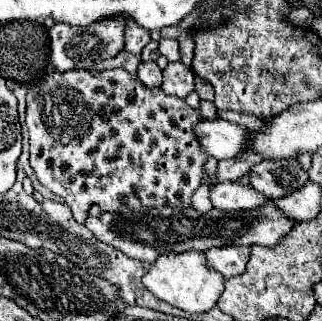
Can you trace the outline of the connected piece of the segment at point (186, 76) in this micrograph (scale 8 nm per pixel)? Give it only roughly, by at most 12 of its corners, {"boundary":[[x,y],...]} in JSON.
{"boundary":[[182,62],[164,68],[162,90],[186,98],[194,74]]}

